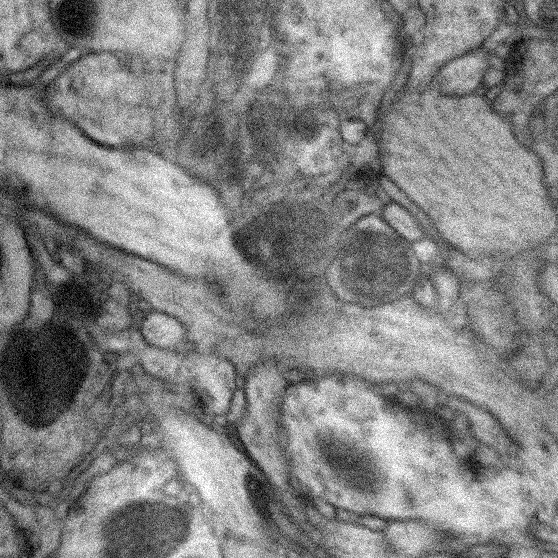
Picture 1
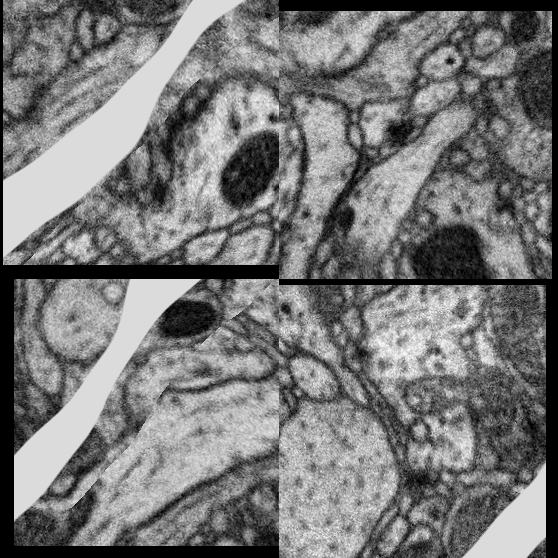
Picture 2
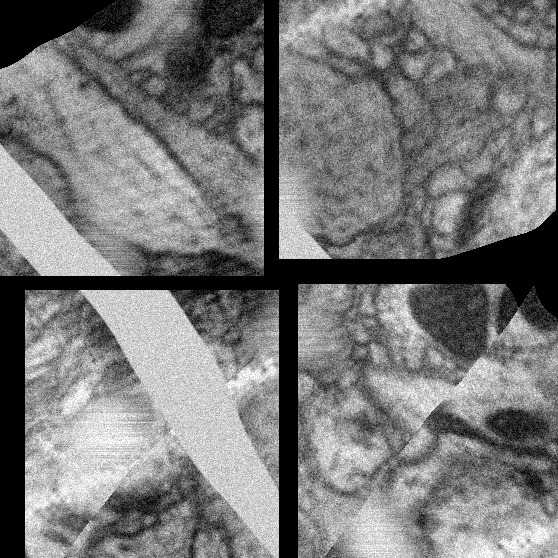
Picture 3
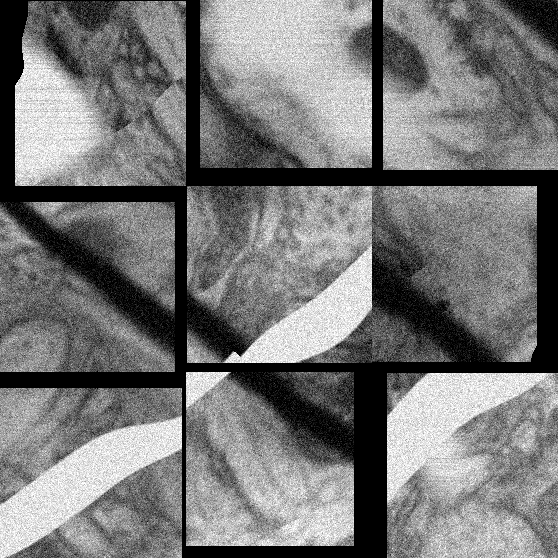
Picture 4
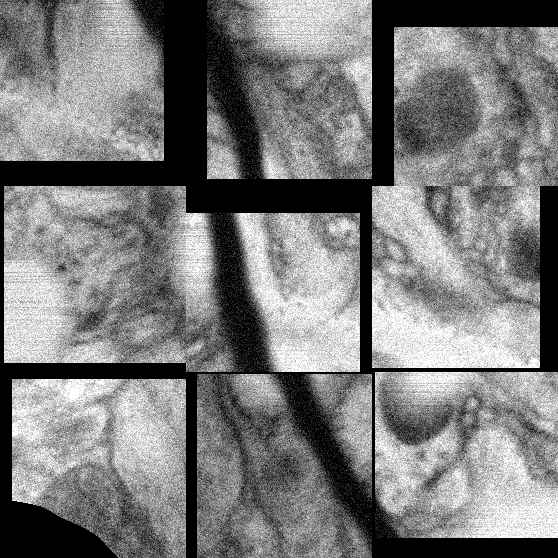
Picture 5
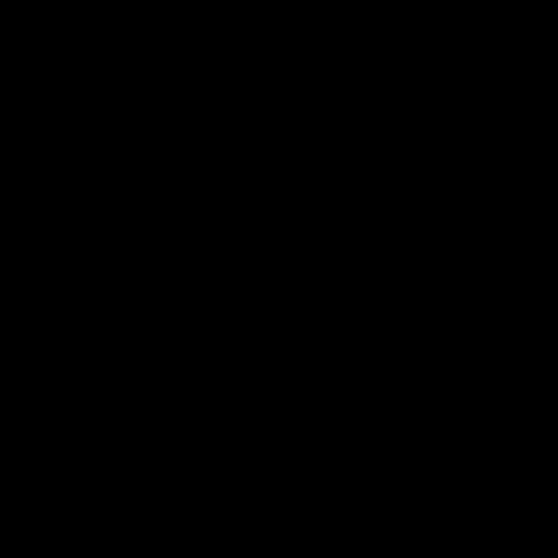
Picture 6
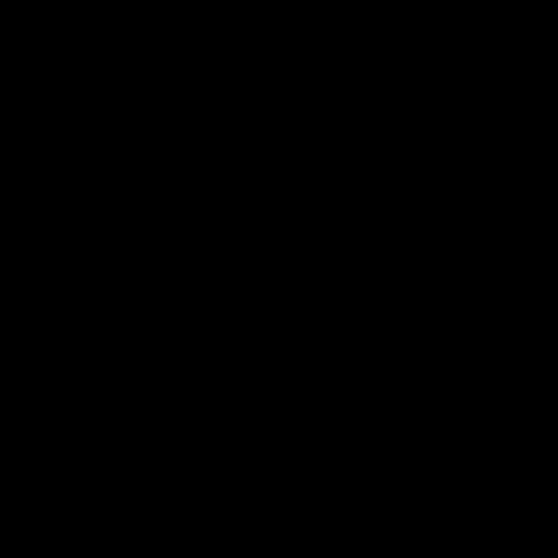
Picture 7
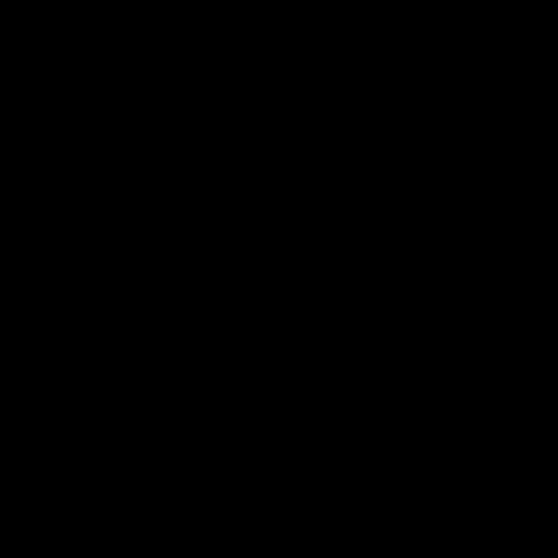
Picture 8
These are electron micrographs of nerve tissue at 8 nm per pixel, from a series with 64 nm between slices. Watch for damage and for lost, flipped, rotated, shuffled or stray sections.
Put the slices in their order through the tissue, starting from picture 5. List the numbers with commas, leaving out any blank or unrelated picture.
5, 4, 2, 1, 3

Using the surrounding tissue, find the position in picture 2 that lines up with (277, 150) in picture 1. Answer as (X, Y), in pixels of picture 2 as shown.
(492, 438)

